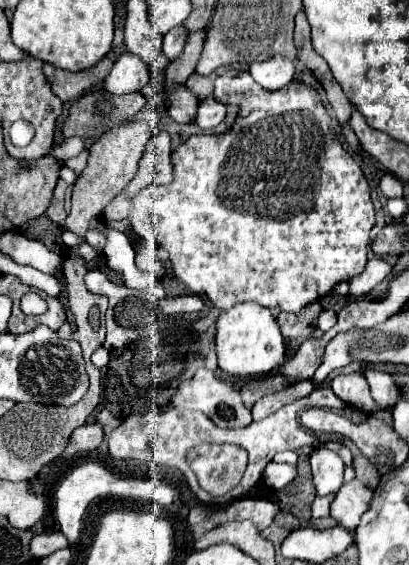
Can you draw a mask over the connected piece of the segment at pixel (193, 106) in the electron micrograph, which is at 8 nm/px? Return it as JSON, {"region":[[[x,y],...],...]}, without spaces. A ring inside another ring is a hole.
{"region":[[[181,86],[179,90],[171,92],[167,114],[177,124],[193,124],[195,114],[197,114],[197,106],[199,106],[199,98],[195,94],[191,94],[185,86]]]}

